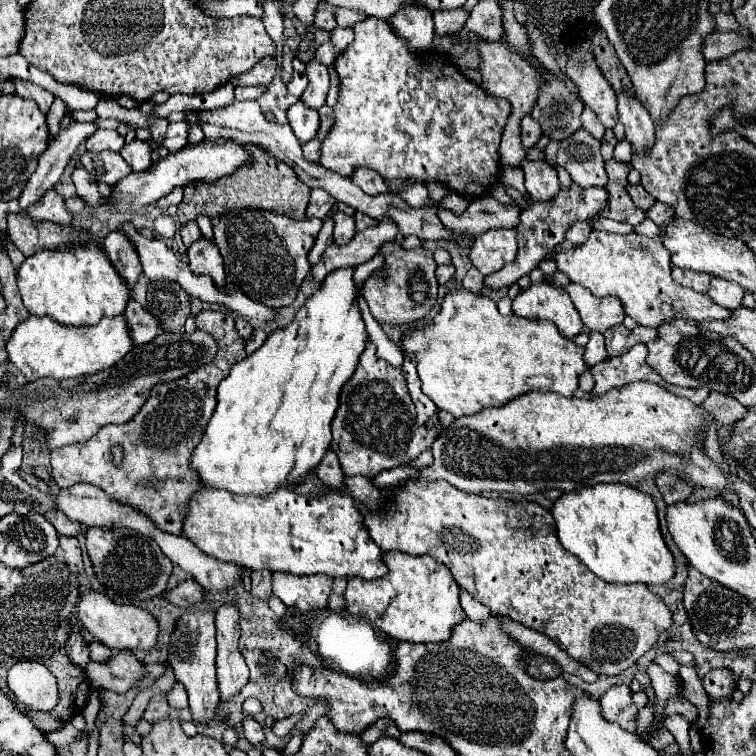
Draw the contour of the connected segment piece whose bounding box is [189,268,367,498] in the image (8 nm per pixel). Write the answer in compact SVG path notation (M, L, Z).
M335 270L287 328L275 330L257 352L237 362L229 376L219 382L217 408L189 462L201 486L265 498L279 488L293 488L303 482L329 450L331 420L339 406L339 390L353 376L365 344L367 330L357 306L353 270Z

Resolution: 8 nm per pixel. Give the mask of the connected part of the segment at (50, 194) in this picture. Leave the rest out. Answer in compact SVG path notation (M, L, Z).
M47 190L45 196L27 210L27 214L37 222L49 220L49 222L55 222L61 226L69 226L73 222L73 214L65 208L63 196L55 190Z

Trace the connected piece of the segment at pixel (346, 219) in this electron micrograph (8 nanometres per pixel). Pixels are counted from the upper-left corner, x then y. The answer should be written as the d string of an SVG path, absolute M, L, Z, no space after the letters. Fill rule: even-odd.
M333 212L333 220L335 220L335 244L347 244L353 236L355 236L355 218L347 216L343 212Z

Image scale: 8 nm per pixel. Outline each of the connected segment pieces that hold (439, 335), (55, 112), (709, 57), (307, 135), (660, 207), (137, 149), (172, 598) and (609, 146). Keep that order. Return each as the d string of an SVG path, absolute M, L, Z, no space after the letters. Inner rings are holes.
M453 288L447 292L435 320L421 328L405 330L401 336L401 350L405 356L417 358L421 390L435 402L439 410L447 410L455 418L477 414L483 408L505 406L509 400L529 390L551 390L561 396L573 396L579 374L587 370L583 362L585 348L577 346L571 338L565 338L555 324L531 322L517 318L515 314L501 316L497 304L491 298L473 294L465 288Z
M55 96L55 102L53 102L53 106L51 106L49 114L47 114L47 124L49 124L49 132L51 134L59 132L59 122L61 122L61 118L63 118L65 112L67 112L65 102L59 96Z
M711 32L703 40L701 54L703 54L705 62L715 62L715 60L723 60L723 58L731 56L731 52L737 52L743 48L749 48L747 38L743 38L735 32Z
M303 102L293 104L287 112L287 118L289 118L289 126L293 128L293 132L301 144L305 144L317 136L319 114L315 110L307 108Z
M655 202L655 206L647 212L647 218L651 218L657 226L667 226L675 218L675 210L669 204Z
M133 140L131 144L127 144L121 152L121 156L131 164L133 170L147 170L151 164L153 164L153 148L147 144L147 142L141 142L141 140Z
M185 580L181 584L177 584L177 588L173 588L171 592L163 594L171 604L181 606L181 608L191 608L191 606L199 606L203 602L203 588L201 584L197 584L195 580Z
M607 130L605 138L601 140L601 154L603 154L603 158L605 158L605 160L613 158L613 148L615 148L615 144L617 144L617 140L615 140L613 130Z

